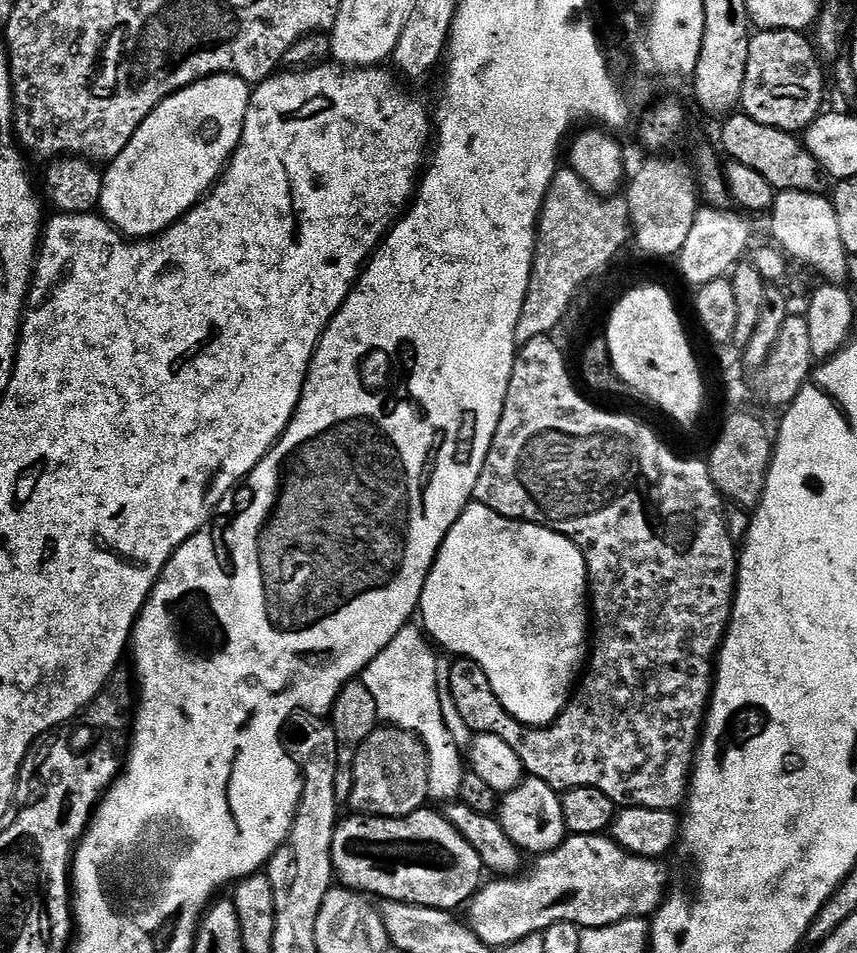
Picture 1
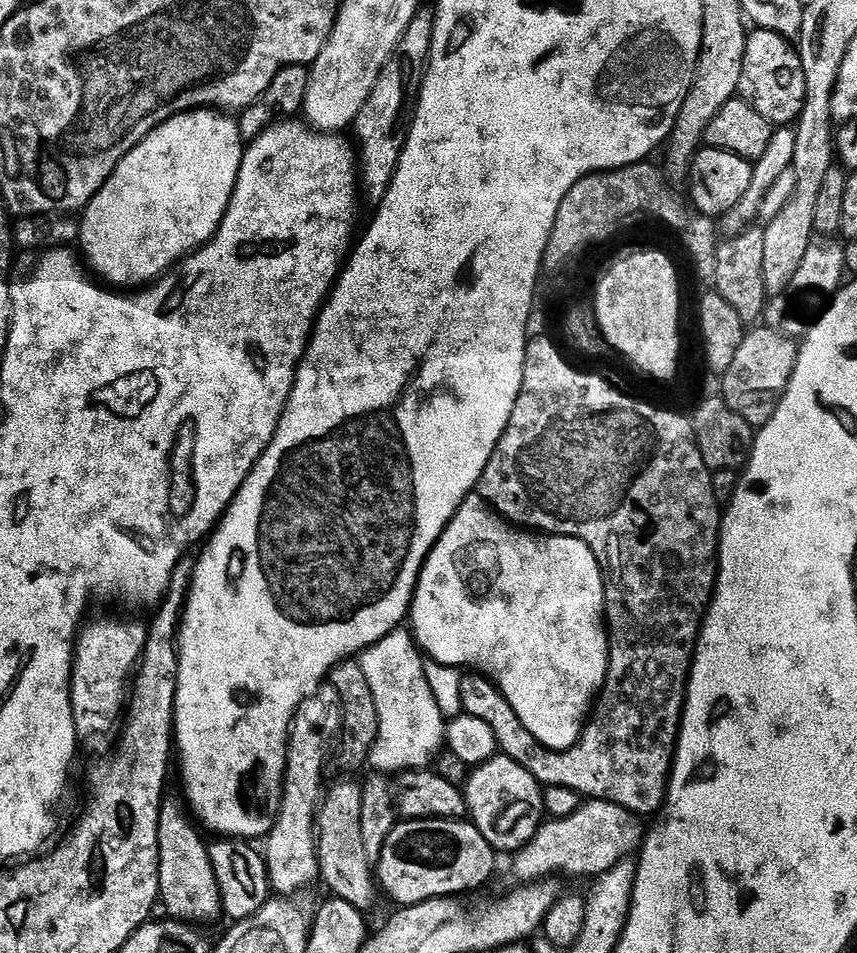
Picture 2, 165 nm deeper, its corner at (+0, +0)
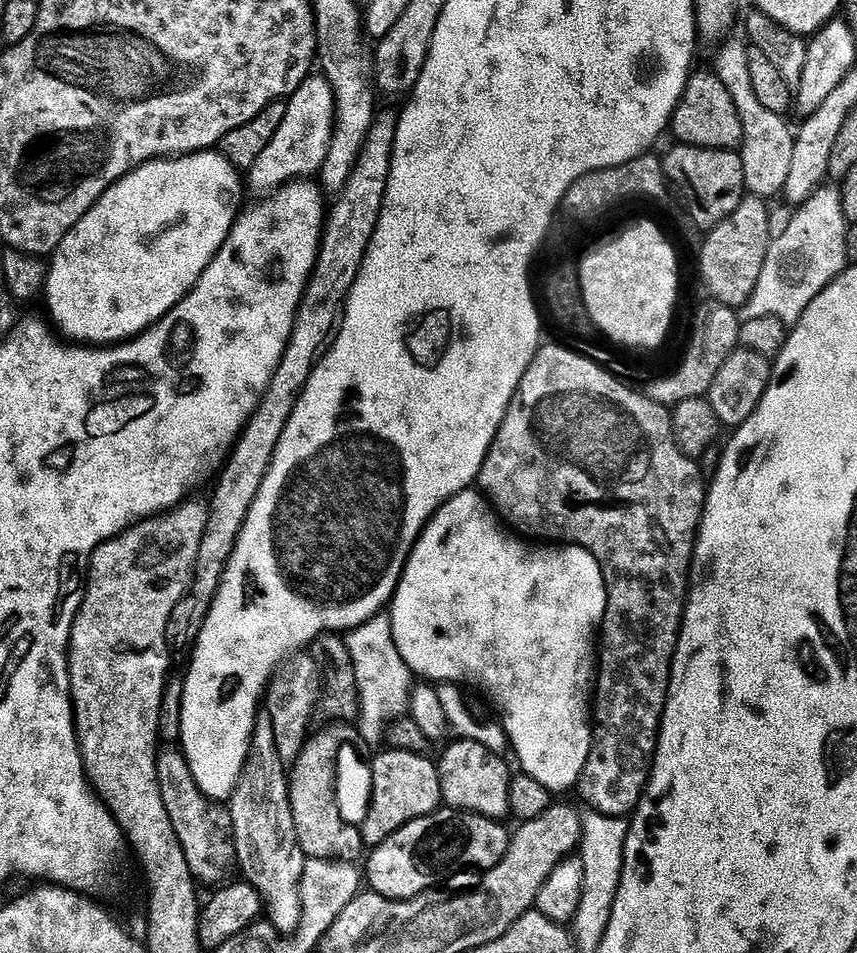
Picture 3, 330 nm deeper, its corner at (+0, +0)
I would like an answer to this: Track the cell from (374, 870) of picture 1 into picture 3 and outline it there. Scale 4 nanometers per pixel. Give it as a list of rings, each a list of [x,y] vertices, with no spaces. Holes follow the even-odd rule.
[[[441,807],[428,816],[410,821],[371,849],[372,857],[371,852],[367,857],[367,887],[387,900],[416,900],[463,868],[490,869],[502,862],[508,849],[510,832],[504,826],[499,820],[477,816],[475,812]]]

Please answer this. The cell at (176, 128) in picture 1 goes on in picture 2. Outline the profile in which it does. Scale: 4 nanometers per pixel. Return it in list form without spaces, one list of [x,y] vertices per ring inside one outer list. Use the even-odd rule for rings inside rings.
[[[207,108],[170,116],[118,162],[79,221],[78,248],[83,263],[105,285],[116,290],[139,290],[151,285],[215,236],[232,200],[246,147],[240,139],[239,123],[228,116],[231,115]]]

